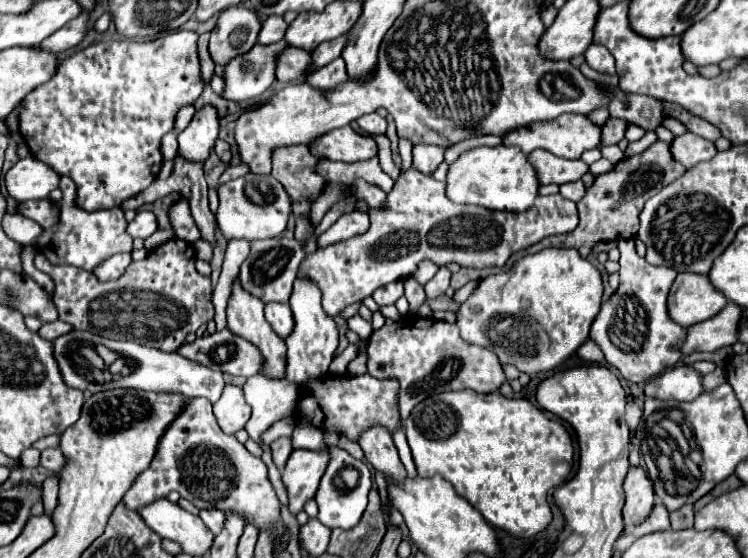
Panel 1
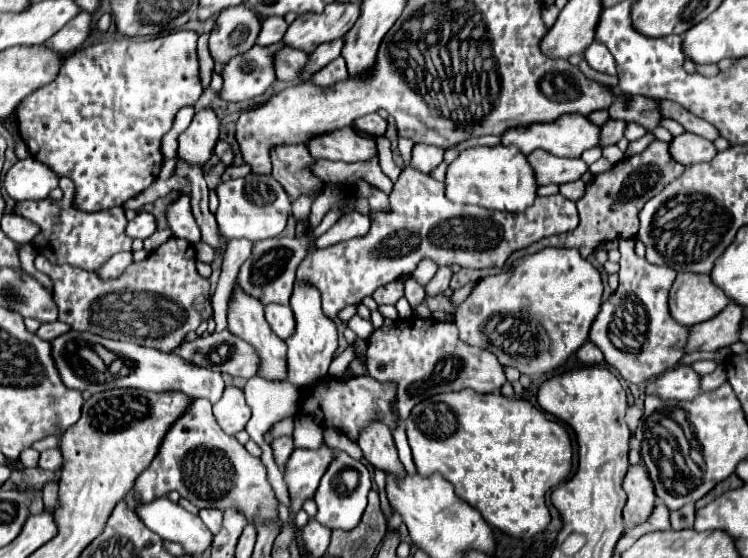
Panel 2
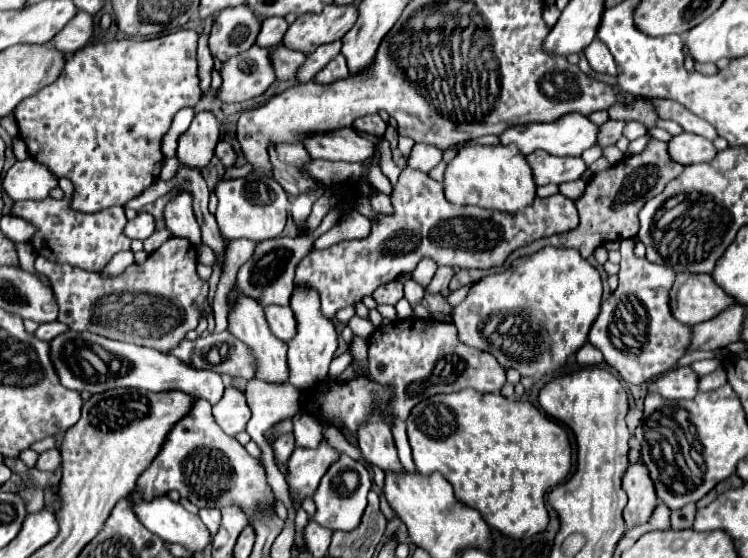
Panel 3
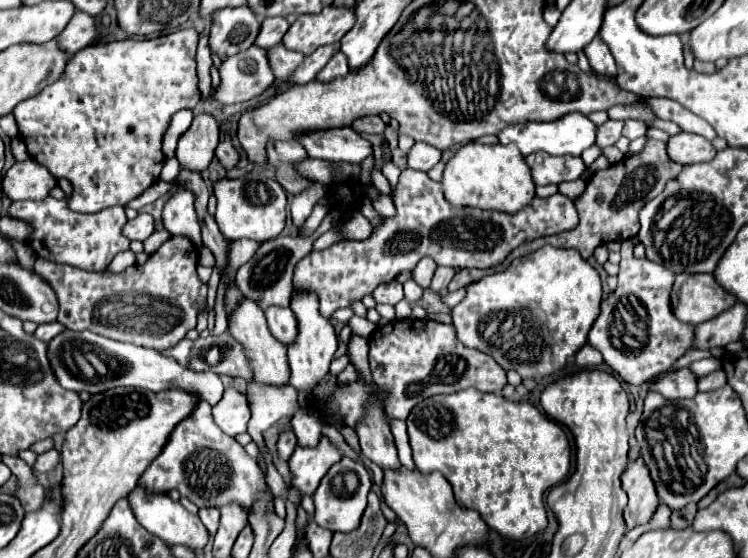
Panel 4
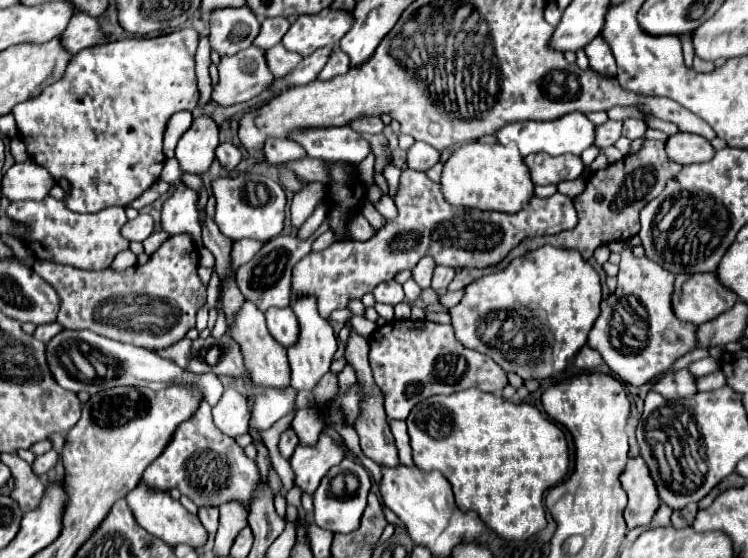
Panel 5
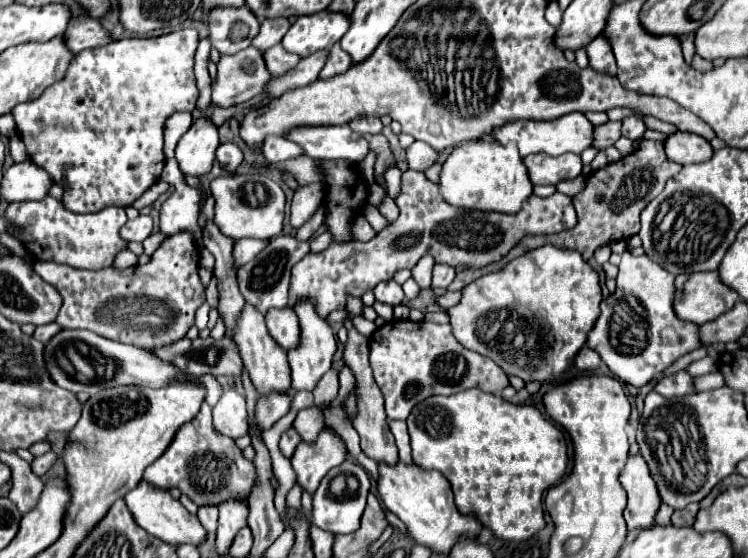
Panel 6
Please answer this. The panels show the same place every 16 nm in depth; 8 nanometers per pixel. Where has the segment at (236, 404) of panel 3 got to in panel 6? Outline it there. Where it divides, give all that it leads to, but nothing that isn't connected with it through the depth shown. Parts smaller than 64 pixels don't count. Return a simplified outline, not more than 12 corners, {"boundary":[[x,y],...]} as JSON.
{"boundary":[[228,388],[214,406],[216,432],[248,432],[246,400]]}

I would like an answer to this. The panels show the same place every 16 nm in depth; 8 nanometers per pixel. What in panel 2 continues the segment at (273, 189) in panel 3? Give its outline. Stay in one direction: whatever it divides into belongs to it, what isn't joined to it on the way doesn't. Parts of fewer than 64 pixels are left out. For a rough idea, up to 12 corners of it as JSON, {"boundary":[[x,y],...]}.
{"boundary":[[272,176],[216,186],[226,240],[276,238],[290,198]]}

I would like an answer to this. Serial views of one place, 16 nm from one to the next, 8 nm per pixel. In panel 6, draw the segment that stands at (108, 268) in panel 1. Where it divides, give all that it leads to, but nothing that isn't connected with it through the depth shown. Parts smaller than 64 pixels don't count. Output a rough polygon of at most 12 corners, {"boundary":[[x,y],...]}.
{"boundary":[[130,250],[118,252],[112,266],[124,268],[136,266],[138,256]]}

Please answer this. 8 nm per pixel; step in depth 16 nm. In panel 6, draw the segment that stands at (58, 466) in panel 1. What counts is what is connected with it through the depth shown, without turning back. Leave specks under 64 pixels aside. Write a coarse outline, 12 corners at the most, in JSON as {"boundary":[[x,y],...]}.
{"boundary":[[56,454],[34,458],[30,462],[32,472],[40,478],[50,470],[56,460]]}

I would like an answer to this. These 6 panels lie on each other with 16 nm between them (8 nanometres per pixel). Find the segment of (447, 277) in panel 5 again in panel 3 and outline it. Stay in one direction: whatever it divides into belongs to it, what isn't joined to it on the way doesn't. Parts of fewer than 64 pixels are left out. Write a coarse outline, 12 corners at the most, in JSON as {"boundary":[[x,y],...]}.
{"boundary":[[438,266],[428,290],[434,294],[446,290],[454,270]]}

